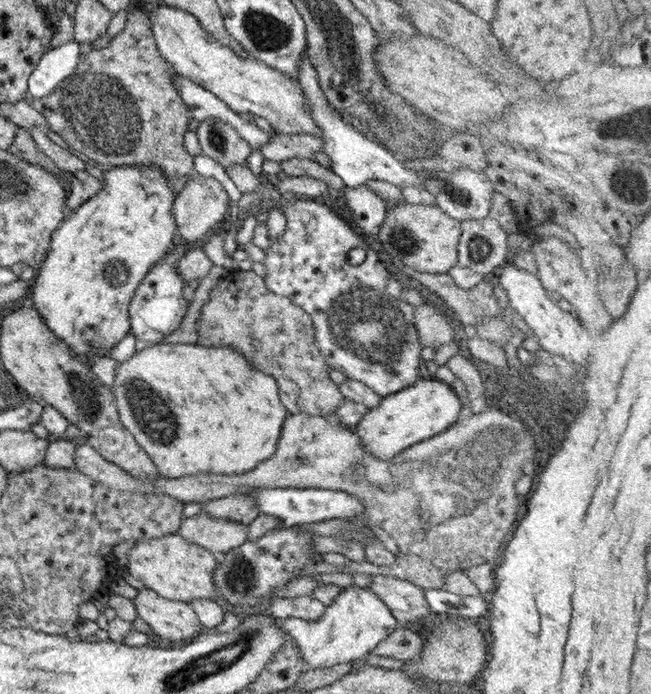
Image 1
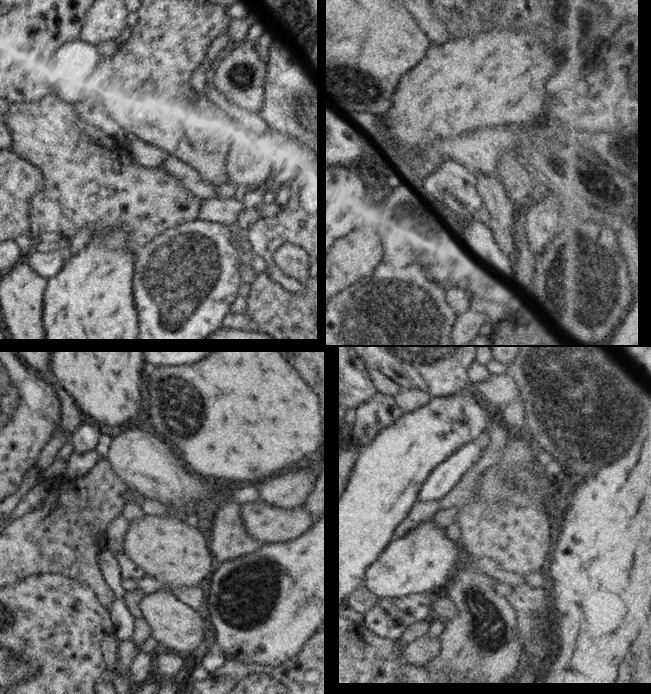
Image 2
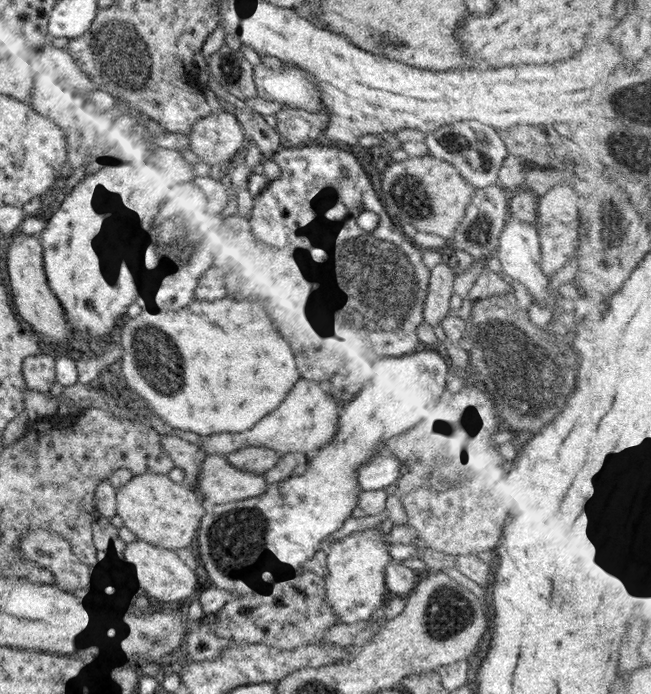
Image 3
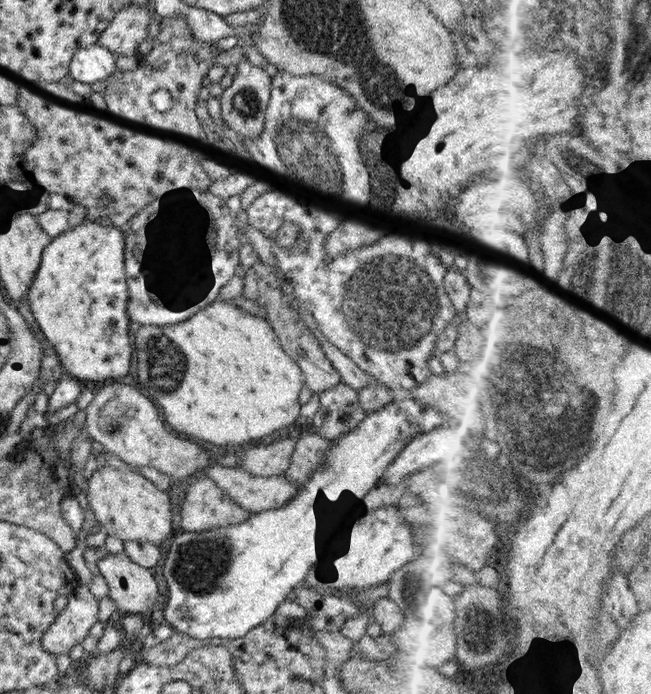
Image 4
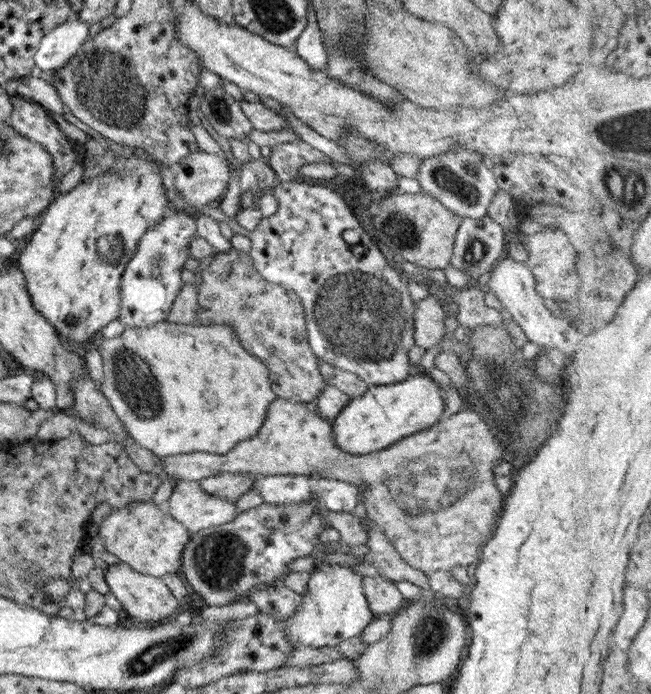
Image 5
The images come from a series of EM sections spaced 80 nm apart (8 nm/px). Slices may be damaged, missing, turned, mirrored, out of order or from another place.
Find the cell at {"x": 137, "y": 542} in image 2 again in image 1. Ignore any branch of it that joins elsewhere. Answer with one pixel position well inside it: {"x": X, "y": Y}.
{"x": 177, "y": 571}

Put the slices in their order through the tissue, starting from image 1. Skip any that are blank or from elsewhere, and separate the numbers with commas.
1, 5, 3, 2, 4

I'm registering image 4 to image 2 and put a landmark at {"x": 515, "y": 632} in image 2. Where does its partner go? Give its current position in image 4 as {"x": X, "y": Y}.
{"x": 453, "y": 629}

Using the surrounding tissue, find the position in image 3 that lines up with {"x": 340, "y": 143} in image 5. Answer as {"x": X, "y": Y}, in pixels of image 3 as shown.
{"x": 350, "y": 111}

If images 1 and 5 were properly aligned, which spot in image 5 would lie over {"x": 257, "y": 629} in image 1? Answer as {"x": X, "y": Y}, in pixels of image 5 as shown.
{"x": 231, "y": 612}

